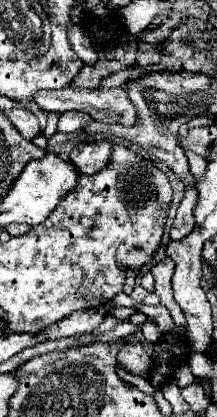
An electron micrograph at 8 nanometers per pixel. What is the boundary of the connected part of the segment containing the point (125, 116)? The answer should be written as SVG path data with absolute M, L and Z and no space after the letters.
M125 84L111 88L111 90L87 90L87 88L63 88L63 90L39 90L33 96L33 102L39 104L47 112L67 112L77 110L89 114L97 122L105 124L119 124L119 126L131 126L137 122L137 112L131 104L131 100L125 94Z

